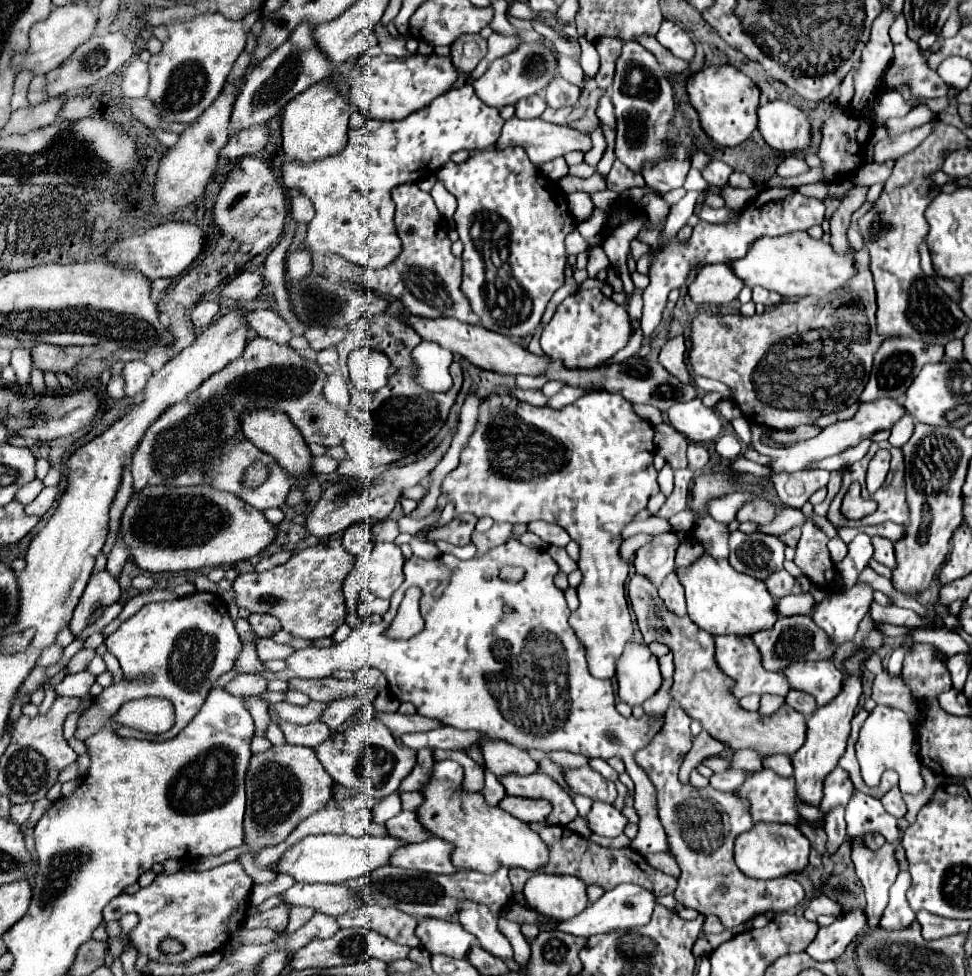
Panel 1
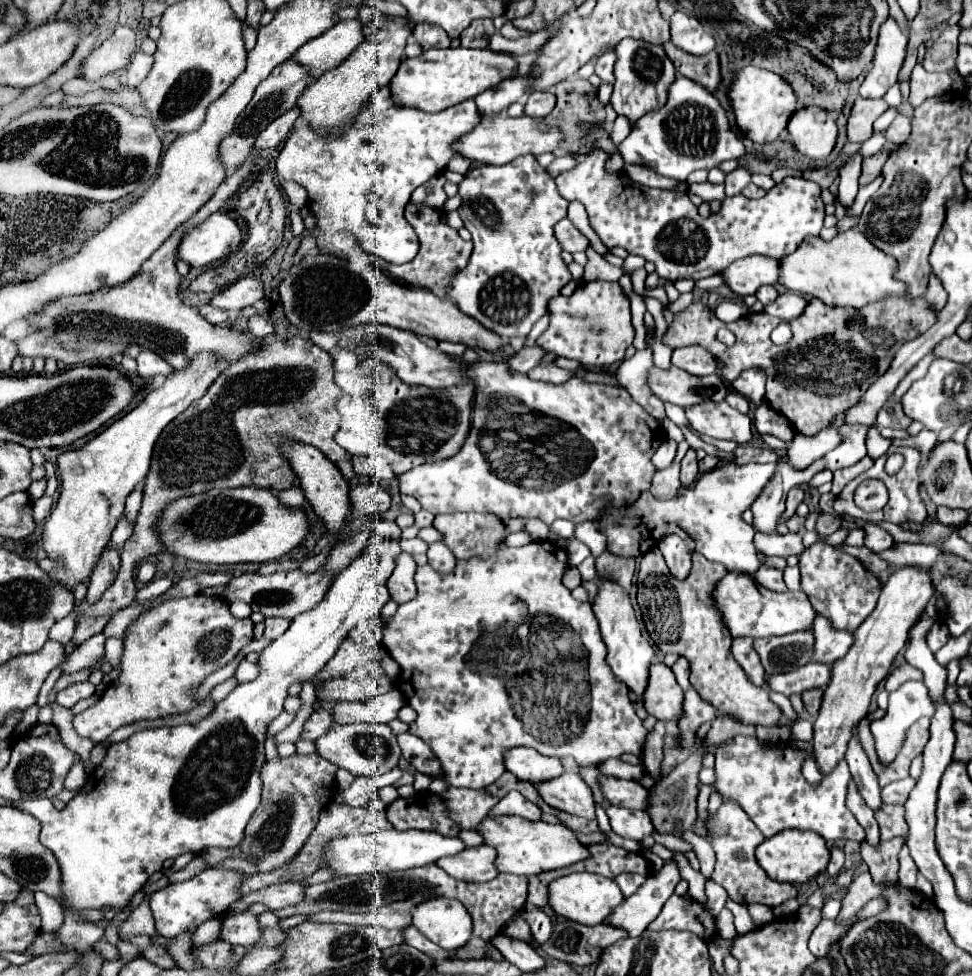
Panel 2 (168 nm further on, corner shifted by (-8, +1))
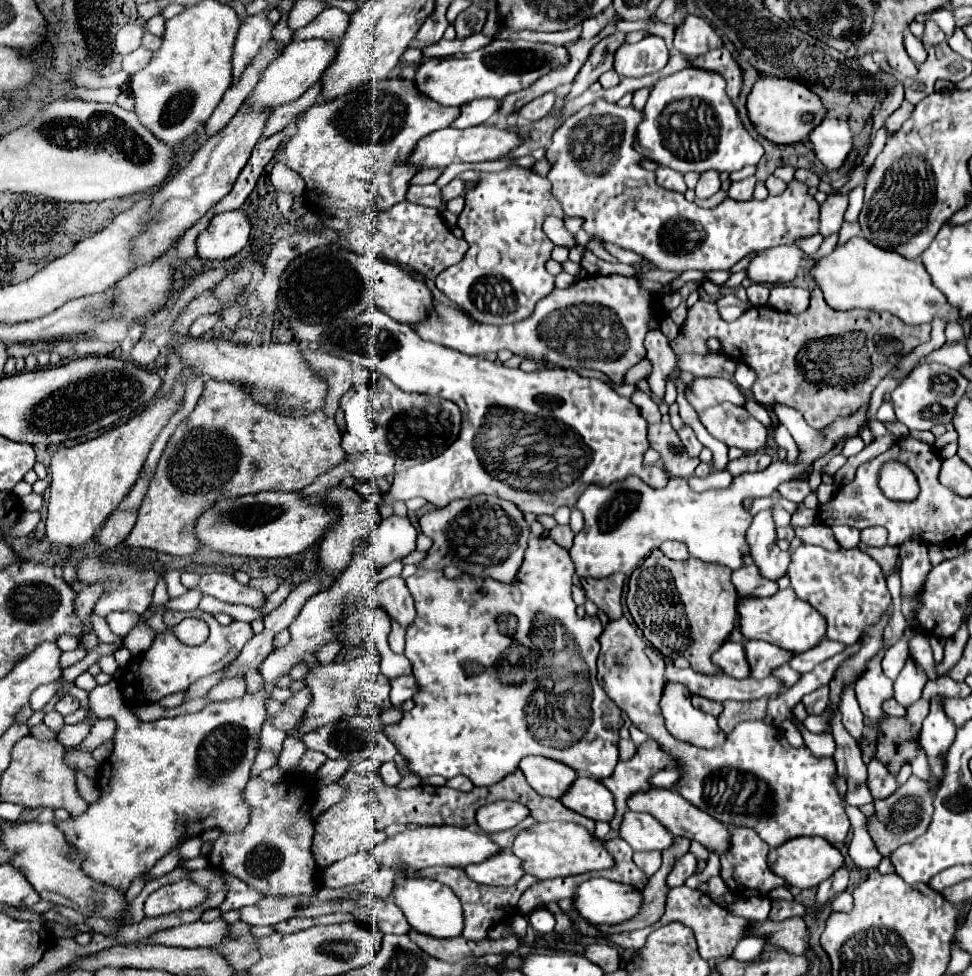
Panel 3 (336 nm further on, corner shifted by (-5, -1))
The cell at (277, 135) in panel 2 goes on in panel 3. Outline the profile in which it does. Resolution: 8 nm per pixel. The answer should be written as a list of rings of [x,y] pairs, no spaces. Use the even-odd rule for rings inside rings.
[[[319,82],[315,84],[315,86],[311,86],[301,98],[297,98],[297,100],[293,100],[293,102],[287,102],[287,104],[283,104],[283,106],[279,106],[279,108],[275,108],[273,112],[271,112],[271,116],[269,116],[269,120],[267,120],[267,126],[265,126],[265,130],[263,130],[263,138],[267,138],[267,136],[273,136],[275,132],[281,132],[293,118],[297,118],[297,116],[301,116],[305,110],[309,110],[313,104],[315,104],[315,100],[317,100],[317,96],[319,96]]]

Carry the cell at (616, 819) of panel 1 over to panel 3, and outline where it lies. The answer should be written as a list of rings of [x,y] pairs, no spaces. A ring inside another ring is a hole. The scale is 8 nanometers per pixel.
[[[625,812],[619,826],[619,838],[623,838],[635,852],[663,850],[663,848],[669,848],[673,842],[671,832],[663,828],[655,818],[651,818],[649,814],[637,814],[637,812]]]

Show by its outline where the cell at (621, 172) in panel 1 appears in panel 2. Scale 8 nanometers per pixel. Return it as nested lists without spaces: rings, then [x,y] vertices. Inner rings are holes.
[[[626,164],[624,172],[638,184],[652,188],[676,188],[680,182],[678,180],[670,180],[664,178],[660,174],[656,174],[654,170],[650,170],[647,166],[634,166],[634,164]]]

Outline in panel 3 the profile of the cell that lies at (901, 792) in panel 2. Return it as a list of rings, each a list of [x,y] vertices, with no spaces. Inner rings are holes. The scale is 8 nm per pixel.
[[[871,760],[867,768],[869,768],[867,784],[869,784],[869,790],[871,790],[873,798],[887,798],[899,788],[897,780],[887,772],[887,768],[881,762]]]

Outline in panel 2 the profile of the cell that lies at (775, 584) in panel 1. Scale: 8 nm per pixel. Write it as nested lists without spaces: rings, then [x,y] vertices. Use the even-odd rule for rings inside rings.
[[[760,566],[758,572],[752,578],[754,578],[756,584],[760,584],[760,586],[764,586],[768,590],[774,590],[774,592],[784,592],[786,590],[786,584],[782,580],[782,570]]]

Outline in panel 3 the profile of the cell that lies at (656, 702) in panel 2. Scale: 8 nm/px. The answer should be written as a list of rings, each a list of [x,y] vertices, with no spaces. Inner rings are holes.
[[[667,682],[659,706],[665,718],[665,728],[675,738],[697,748],[717,748],[725,742],[725,732],[717,726],[717,718],[693,708],[691,694],[683,684]]]

